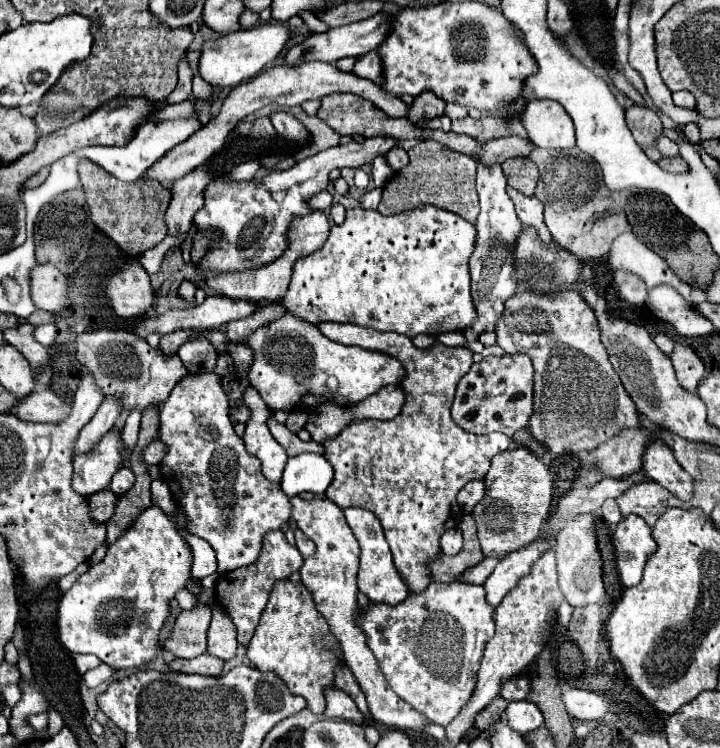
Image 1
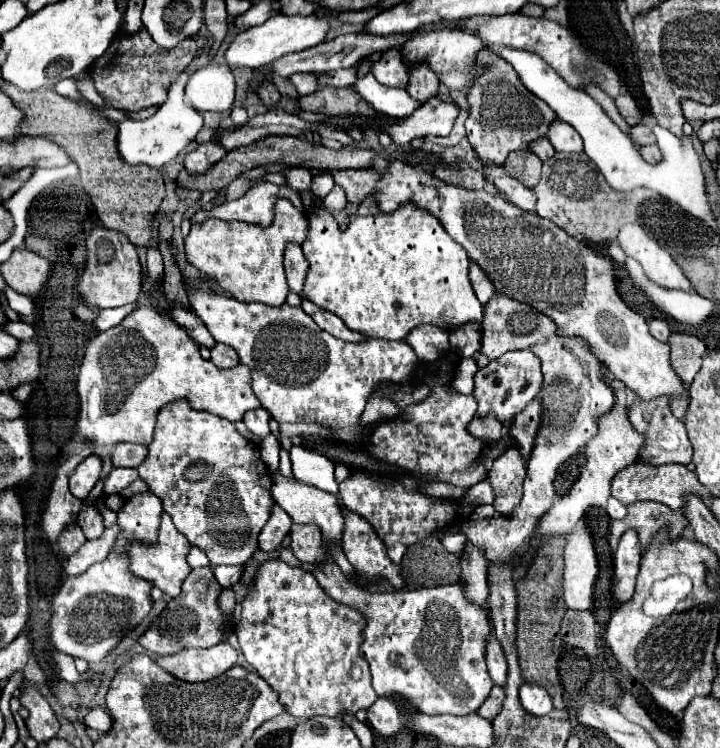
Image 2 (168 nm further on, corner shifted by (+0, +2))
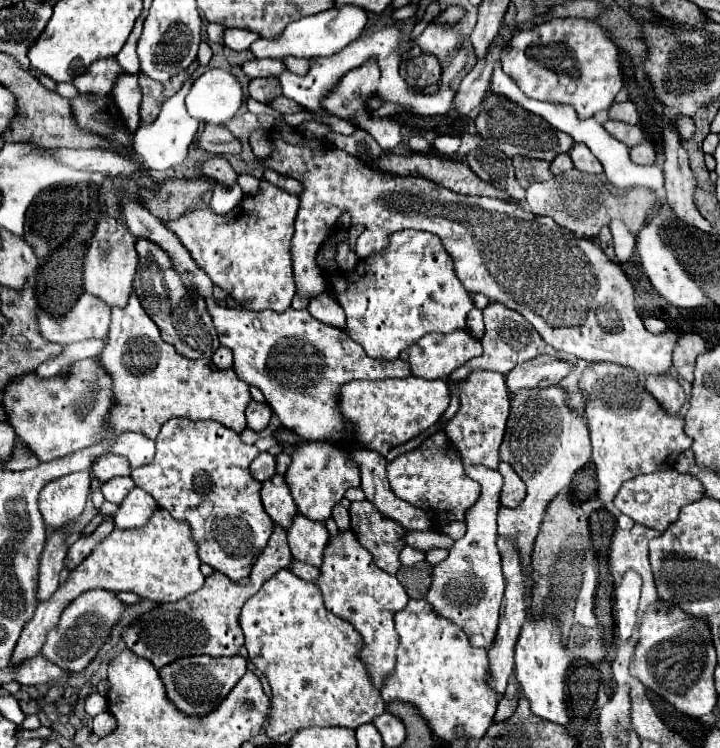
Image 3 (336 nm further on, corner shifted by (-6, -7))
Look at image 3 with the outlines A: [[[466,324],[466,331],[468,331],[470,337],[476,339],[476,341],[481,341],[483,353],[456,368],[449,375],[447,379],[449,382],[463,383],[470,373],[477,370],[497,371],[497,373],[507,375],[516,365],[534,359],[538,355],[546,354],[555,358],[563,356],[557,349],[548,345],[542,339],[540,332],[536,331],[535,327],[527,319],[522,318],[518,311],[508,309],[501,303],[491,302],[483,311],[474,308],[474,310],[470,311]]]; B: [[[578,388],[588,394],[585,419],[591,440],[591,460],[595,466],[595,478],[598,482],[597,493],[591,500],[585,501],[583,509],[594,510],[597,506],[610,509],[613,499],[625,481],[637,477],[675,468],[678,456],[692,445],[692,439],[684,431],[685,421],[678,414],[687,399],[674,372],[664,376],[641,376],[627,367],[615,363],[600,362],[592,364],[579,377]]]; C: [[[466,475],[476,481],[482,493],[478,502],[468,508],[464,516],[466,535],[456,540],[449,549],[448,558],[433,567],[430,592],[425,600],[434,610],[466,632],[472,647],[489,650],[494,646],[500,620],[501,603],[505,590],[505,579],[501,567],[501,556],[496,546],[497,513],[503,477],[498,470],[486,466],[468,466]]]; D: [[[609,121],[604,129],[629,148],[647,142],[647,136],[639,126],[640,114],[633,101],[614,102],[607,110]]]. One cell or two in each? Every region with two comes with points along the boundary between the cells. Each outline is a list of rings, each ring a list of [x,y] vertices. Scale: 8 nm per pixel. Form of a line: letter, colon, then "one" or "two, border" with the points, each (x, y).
A: two, border (482, 311), (484, 331), (481, 340)
B: two, border (643, 378), (645, 389), (657, 404), (668, 414), (678, 416)
C: one
D: two, border (610, 120), (624, 122), (638, 124)

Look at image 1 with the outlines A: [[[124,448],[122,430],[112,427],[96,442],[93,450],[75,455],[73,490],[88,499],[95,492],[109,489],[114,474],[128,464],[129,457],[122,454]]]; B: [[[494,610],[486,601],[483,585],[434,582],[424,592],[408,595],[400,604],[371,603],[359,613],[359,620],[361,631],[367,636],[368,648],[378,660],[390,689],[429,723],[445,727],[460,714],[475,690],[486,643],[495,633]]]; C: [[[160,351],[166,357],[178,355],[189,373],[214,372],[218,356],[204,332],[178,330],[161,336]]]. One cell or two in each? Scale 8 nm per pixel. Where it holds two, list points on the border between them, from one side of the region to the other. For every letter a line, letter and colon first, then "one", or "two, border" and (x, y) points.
A: one
B: one
C: two, border (198, 333), (193, 334), (176, 351), (177, 354)

